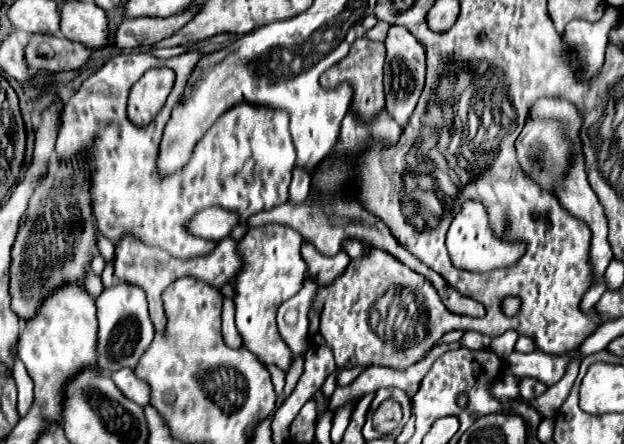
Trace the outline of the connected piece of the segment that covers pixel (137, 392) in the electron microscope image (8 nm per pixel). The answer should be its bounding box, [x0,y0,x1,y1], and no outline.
[111,368,149,406]

